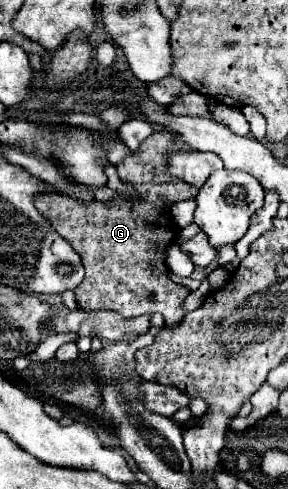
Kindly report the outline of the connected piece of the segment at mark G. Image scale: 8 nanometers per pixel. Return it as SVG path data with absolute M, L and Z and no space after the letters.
M159 128L141 142L137 152L129 152L117 164L123 184L137 192L135 200L123 192L115 192L117 196L109 202L81 202L79 198L57 192L35 196L35 206L43 218L73 244L83 260L85 280L75 290L75 300L81 310L111 310L123 318L159 312L167 326L185 316L181 304L189 290L169 278L165 262L167 248L177 240L177 226L173 226L169 206L195 198L197 188L169 174L169 156L177 152L175 136L177 134L171 128Z

